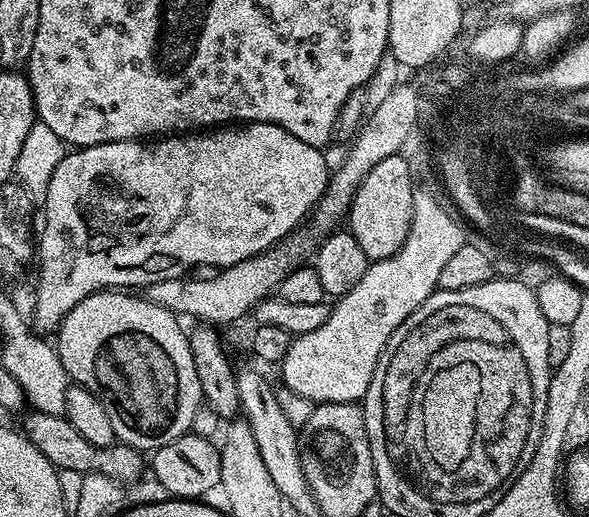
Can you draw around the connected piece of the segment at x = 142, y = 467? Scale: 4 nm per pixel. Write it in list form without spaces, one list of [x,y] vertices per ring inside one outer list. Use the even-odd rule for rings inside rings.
[[[28,411],[22,424],[24,436],[50,459],[50,463],[56,470],[71,470],[80,473],[97,473],[114,479],[120,485],[131,487],[143,473],[146,473],[146,457],[141,450],[135,449],[133,445],[113,443],[106,447],[98,447],[94,443],[86,443],[78,431],[69,423],[68,418],[59,413],[37,413]]]

